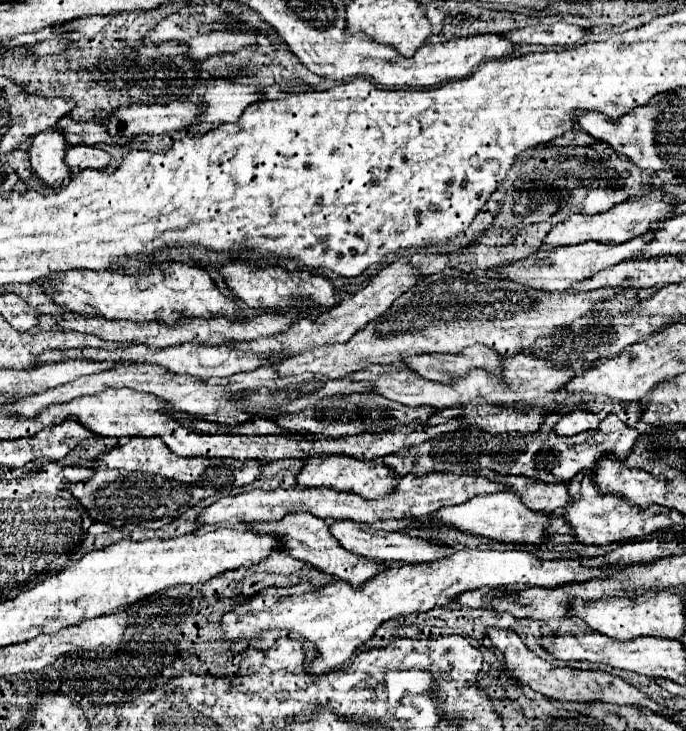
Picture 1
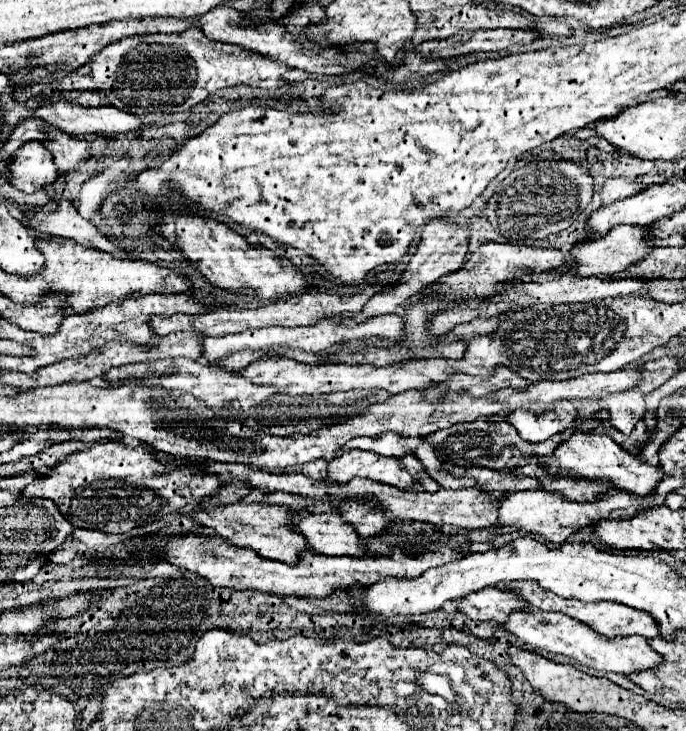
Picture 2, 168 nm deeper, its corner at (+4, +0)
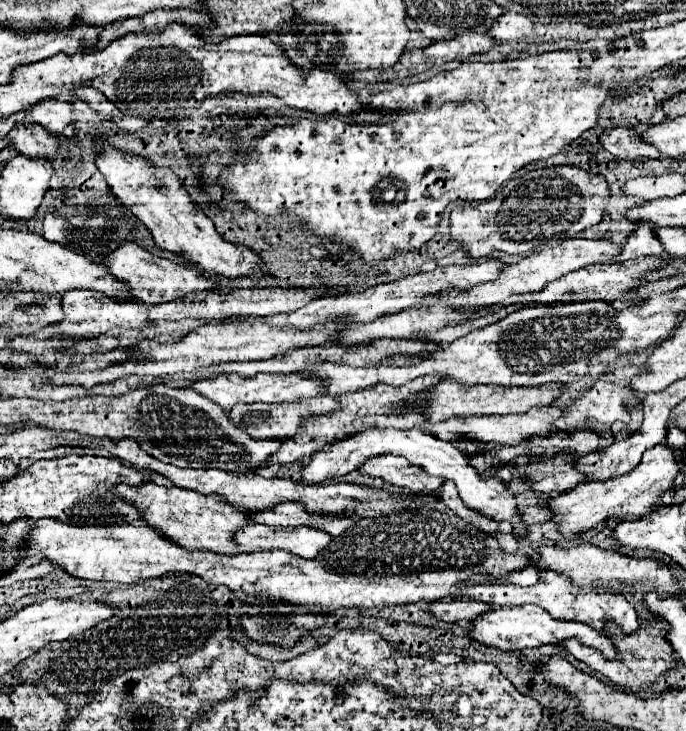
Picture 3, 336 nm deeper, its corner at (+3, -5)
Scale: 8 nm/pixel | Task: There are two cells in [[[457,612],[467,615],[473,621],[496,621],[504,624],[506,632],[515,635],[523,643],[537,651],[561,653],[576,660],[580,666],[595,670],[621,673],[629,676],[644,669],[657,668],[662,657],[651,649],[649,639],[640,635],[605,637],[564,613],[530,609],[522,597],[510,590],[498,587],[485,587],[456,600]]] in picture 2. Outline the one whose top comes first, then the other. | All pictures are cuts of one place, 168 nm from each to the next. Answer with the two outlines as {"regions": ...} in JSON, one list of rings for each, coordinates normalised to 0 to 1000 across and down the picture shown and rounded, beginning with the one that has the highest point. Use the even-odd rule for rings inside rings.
{"regions":[[[[707,803],[665,821],[666,837],[681,841],[690,850],[738,851],[739,840],[773,833],[761,817],[743,807]]],[[[781,832],[768,836],[751,836],[739,840],[733,851],[738,865],[751,869],[762,880],[783,891],[818,893],[840,903],[845,911],[863,912],[867,917],[905,921],[917,925],[939,915],[958,914],[965,907],[965,899],[949,888],[946,874],[933,869],[882,871],[822,839],[789,836]]]]}

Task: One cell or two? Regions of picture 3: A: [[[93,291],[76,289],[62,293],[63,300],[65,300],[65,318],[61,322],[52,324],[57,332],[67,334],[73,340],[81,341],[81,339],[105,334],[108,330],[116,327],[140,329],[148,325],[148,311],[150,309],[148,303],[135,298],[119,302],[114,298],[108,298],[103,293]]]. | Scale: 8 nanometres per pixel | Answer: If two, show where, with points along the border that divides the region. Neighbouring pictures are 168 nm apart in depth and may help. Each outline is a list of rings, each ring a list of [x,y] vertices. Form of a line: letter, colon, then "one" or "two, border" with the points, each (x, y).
A: one

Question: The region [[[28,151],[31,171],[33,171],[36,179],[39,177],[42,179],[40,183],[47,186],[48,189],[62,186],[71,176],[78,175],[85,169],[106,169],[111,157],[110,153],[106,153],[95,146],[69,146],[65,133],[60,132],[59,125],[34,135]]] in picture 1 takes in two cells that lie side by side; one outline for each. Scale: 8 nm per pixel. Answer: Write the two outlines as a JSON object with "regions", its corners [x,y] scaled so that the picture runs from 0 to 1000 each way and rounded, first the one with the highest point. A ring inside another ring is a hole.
{"regions":[[[[86,171],[47,187],[41,205],[45,234],[52,245],[61,245],[58,250],[70,259],[90,254],[106,241],[95,220],[96,205],[101,205],[101,197],[95,182],[87,181]]],[[[106,198],[101,200],[101,205],[96,205],[95,220],[109,241],[124,231],[155,231],[160,223],[160,215],[160,209],[138,200]]]]}

